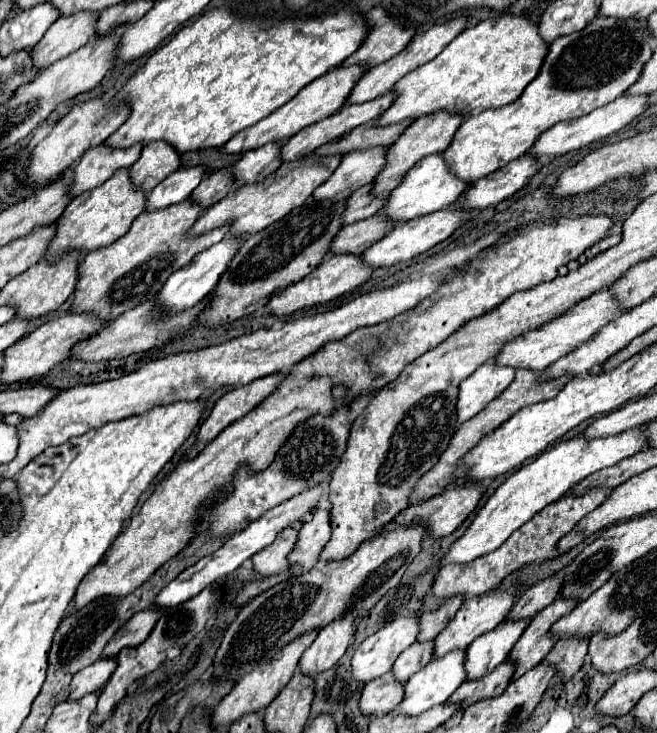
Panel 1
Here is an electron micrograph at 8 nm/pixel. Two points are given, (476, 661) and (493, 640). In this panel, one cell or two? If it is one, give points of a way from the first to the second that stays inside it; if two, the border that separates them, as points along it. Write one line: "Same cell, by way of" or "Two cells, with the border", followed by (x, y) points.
Same cell, by way of (480, 652)

